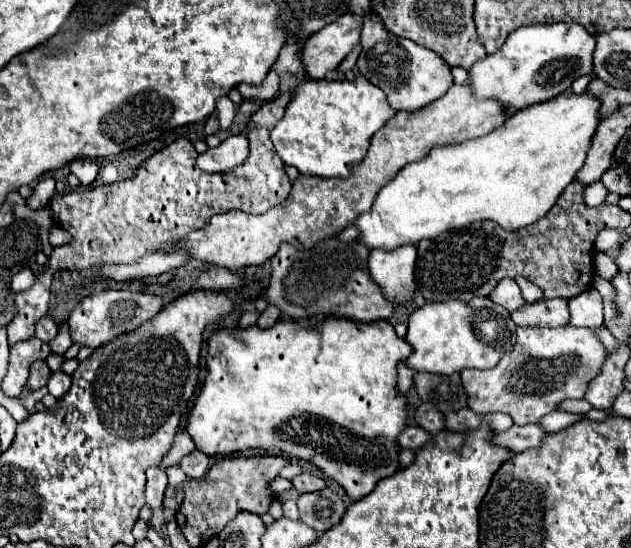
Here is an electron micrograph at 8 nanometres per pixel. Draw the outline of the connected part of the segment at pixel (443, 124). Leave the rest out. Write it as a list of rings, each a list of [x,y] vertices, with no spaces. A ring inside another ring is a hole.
[[[454,84],[442,98],[416,112],[396,112],[394,118],[372,136],[366,158],[352,166],[348,178],[300,174],[296,180],[292,180],[292,188],[284,204],[264,214],[246,214],[240,210],[216,214],[206,228],[188,232],[182,242],[176,244],[176,250],[184,250],[194,260],[228,270],[264,264],[276,254],[282,242],[292,244],[296,250],[310,250],[316,242],[342,232],[360,214],[368,212],[380,188],[388,184],[400,168],[422,160],[432,148],[484,136],[502,126],[504,120],[506,114],[500,102],[476,100],[472,98],[472,88],[468,84]],[[296,242],[302,246],[296,246]]]

